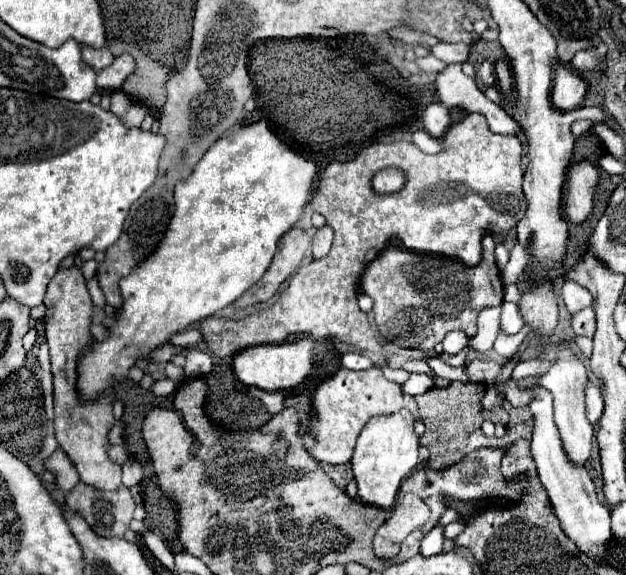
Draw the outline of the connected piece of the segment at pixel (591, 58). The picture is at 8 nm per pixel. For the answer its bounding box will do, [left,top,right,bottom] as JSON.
[571,44,607,70]

